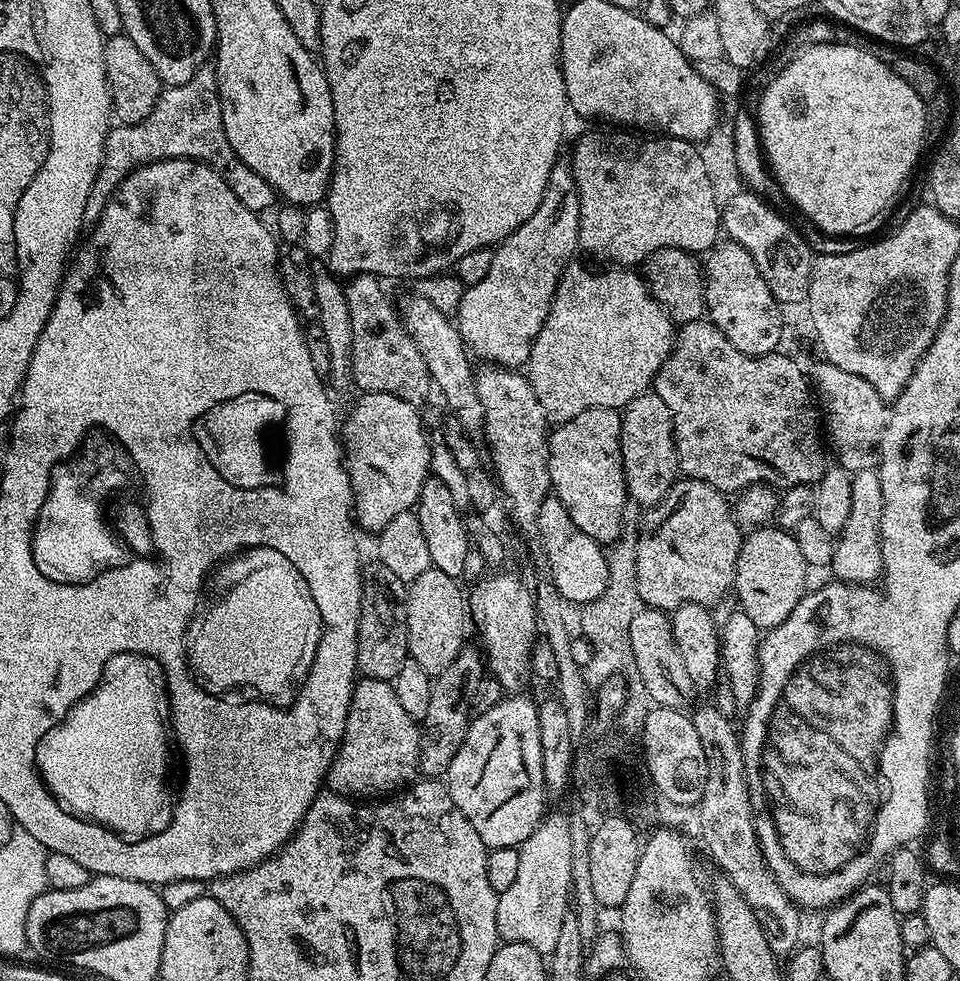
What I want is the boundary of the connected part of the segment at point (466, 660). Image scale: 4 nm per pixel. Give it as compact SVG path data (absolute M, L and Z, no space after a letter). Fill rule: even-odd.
M472 646L464 647L458 654L458 658L454 658L454 662L450 662L450 666L446 666L446 670L442 670L442 674L438 674L433 679L430 707L420 730L419 771L425 777L440 778L447 773L454 754L458 754L466 738L470 717L474 712L476 691L485 679L484 660L480 657L479 650Z

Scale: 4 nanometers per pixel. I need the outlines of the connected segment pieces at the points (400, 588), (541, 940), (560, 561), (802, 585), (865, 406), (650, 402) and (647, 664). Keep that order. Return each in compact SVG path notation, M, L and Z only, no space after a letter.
M379 562L365 563L364 585L362 586L362 610L358 622L358 654L356 666L361 677L369 680L391 682L410 659L406 642L406 582L398 574L386 570Z
M563 812L545 815L539 826L518 848L518 878L498 895L498 934L504 942L522 942L541 954L550 954L558 943L562 920L570 906L571 826Z
M555 494L542 502L542 510L538 510L538 543L542 547L542 555L548 559L547 575L551 576L554 586L558 586L558 594L569 605L583 606L597 600L608 585L608 558L605 549L590 534L582 534L578 526L574 526L574 518L566 514L566 506L562 506Z
M756 526L749 532L741 539L738 550L734 596L740 599L738 608L754 626L760 630L776 628L790 618L790 610L804 597L810 569L791 531L779 526Z
M818 360L808 374L820 411L816 414L816 433L825 438L839 436L836 444L844 460L841 467L857 472L869 465L879 447L881 434L887 424L888 408L874 386L856 374L849 374L825 360Z
M655 390L643 392L622 410L622 466L628 487L628 498L633 505L641 504L644 510L653 508L678 479L680 463L676 457L674 422L666 402L658 398Z
M643 607L630 622L630 642L634 654L633 669L643 683L645 695L655 705L677 709L683 707L685 693L692 694L694 689L674 642L669 615L657 608Z

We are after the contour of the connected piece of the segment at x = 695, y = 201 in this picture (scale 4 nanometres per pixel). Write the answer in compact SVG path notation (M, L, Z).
M632 130L614 131L618 132L588 132L577 142L576 149L572 152L570 167L572 169L572 177L576 179L576 189L578 190L578 198L580 199L579 247L583 251L585 248L592 256L613 256L616 259L613 261L619 262L624 266L643 265L650 256L664 247L681 248L683 251L695 254L704 254L715 248L722 236L722 208L715 200L714 189L710 184L709 175L706 174L705 165L700 157L699 147L693 141L665 134L653 135L651 137L653 140L643 140L643 135L637 134Z

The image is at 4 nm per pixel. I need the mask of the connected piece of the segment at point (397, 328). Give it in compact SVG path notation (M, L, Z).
M363 272L347 277L343 285L353 335L352 384L360 387L361 393L394 394L394 398L402 398L402 402L424 406L428 395L434 392L430 370L426 370L426 361L418 346L414 346L410 334L404 329L397 305L388 301L379 283L383 284L373 273Z

